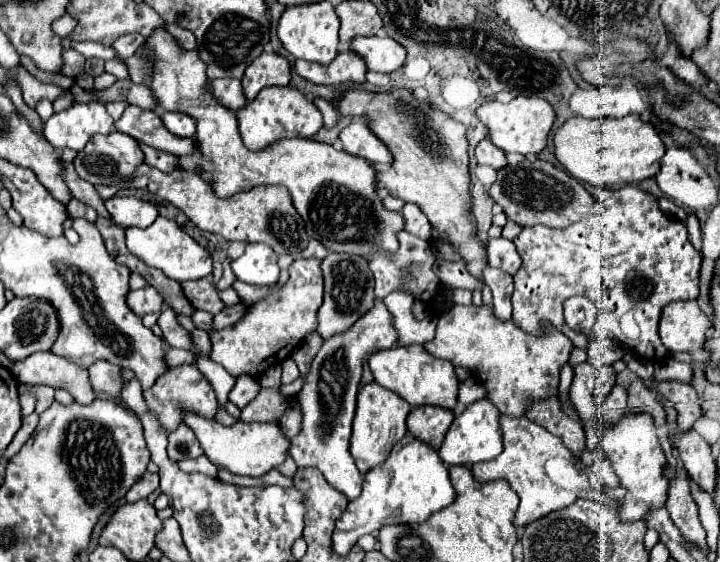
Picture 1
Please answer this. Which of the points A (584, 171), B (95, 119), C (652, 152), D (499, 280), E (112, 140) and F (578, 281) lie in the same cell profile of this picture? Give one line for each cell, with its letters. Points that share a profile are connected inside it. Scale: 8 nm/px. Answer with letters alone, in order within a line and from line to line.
A C
B
D
E
F

